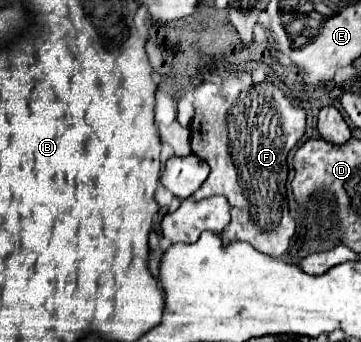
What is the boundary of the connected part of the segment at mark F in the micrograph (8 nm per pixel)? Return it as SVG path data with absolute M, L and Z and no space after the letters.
M215 67L215 75L221 77L221 85L213 81L203 81L193 91L195 117L191 123L191 153L199 159L207 161L211 167L211 175L195 193L195 199L205 199L213 195L225 195L231 203L231 223L223 231L223 243L231 241L247 241L259 253L269 257L285 257L289 249L289 241L295 233L295 221L289 215L287 205L287 155L305 135L307 113L301 105L293 105L291 99L273 83L273 81L257 81L253 73L247 71L227 71L223 67Z

